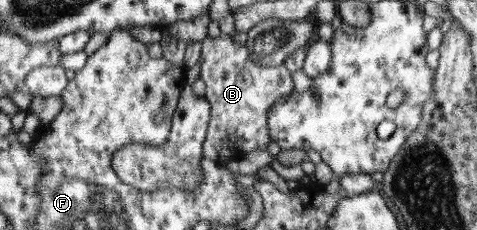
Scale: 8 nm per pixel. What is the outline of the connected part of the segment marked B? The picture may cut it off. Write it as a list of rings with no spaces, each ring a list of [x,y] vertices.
[[[207,35],[201,41],[201,71],[200,77],[205,82],[206,92],[204,97],[208,100],[212,110],[209,118],[208,133],[203,145],[203,157],[214,160],[225,169],[231,169],[239,160],[244,159],[244,155],[253,149],[265,150],[267,144],[272,142],[269,137],[267,127],[268,109],[279,98],[288,98],[294,90],[292,72],[284,64],[278,66],[265,66],[253,61],[249,50],[235,45],[232,37],[220,35],[217,38]]]

